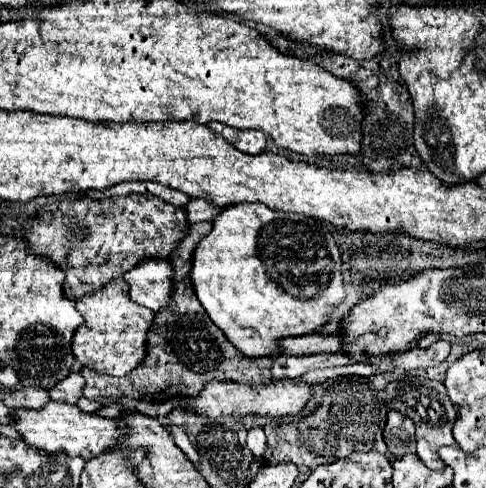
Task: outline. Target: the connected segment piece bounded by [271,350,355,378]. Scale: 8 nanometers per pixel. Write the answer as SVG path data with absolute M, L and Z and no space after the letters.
M343 350L339 352L321 352L321 354L307 354L307 356L277 356L271 368L273 378L299 378L317 368L331 368L331 366L347 366L355 360L349 358Z

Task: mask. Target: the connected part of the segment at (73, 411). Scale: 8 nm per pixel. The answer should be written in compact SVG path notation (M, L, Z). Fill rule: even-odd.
M47 402L45 410L15 410L15 428L23 436L23 440L29 446L37 446L41 450L47 450L49 454L67 454L67 456L81 456L85 460L91 460L99 456L105 450L113 450L121 436L125 436L125 424L103 418L99 414L85 414L79 410L79 406L69 406L63 402Z

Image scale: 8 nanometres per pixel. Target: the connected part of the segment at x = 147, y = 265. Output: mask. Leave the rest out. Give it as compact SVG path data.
M149 260L125 272L123 280L131 286L129 296L133 296L133 302L159 312L171 302L173 274L173 266L167 260Z

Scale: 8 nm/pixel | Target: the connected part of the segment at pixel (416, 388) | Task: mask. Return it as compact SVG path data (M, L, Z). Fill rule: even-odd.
M415 376L415 378L409 378L409 380L393 380L389 382L387 386L387 396L391 400L391 406L393 410L413 418L415 422L415 428L417 428L417 434L415 434L415 440L417 440L417 456L423 460L423 464L431 470L441 470L445 468L445 462L439 458L437 450L441 446L459 446L451 434L453 430L453 424L455 424L455 418L457 418L457 412L447 396L447 390L441 382L433 382L433 380L427 380L423 376Z

